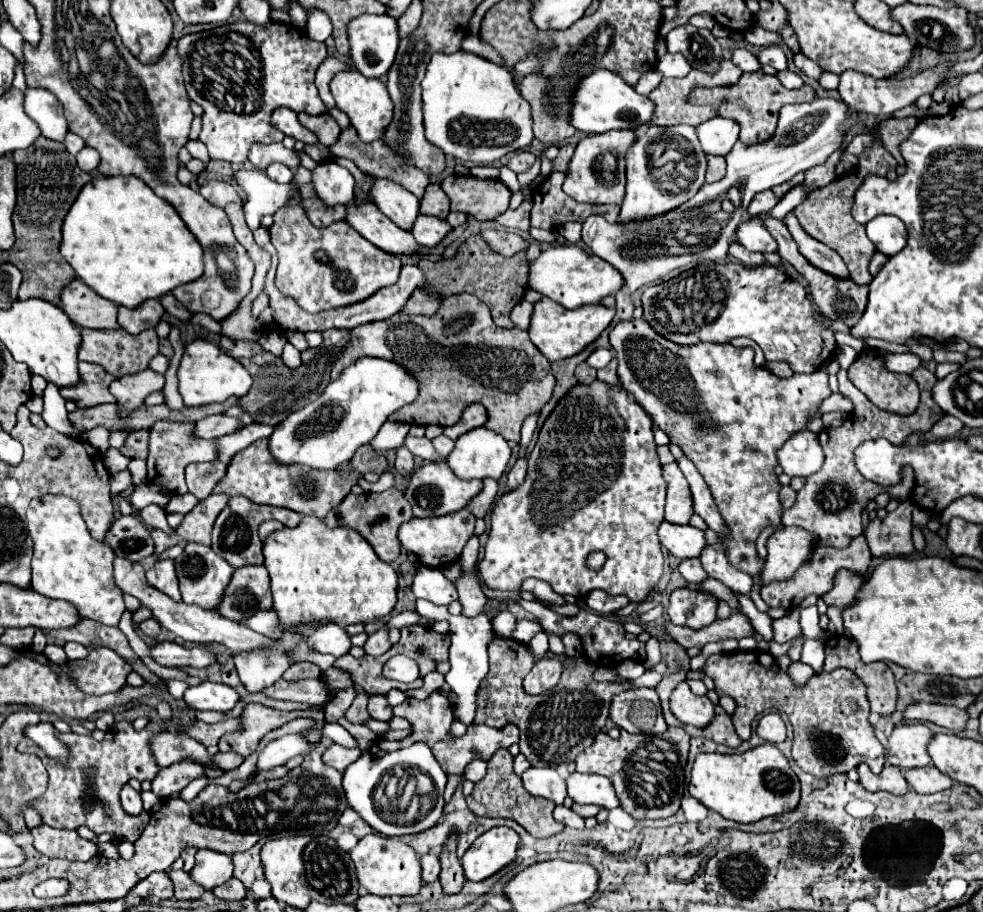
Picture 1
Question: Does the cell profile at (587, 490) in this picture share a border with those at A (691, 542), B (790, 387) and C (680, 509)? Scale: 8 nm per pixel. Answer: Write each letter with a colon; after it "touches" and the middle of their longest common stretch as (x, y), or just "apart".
A: touches (657, 533)
B: touches (639, 404)
C: touches (666, 492)

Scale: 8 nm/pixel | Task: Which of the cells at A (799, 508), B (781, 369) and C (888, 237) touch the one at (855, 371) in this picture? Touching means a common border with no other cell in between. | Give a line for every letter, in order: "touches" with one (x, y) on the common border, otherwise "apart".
A: touches (880, 407)
B: apart
C: apart

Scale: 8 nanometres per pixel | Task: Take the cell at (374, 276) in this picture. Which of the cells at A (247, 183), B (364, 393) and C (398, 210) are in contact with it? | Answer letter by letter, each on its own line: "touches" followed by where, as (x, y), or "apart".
A: touches (281, 207)
B: apart
C: apart

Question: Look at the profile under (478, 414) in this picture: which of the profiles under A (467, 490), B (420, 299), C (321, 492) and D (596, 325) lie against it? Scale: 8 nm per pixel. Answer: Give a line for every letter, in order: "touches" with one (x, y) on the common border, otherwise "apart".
A: apart
B: apart
C: apart
D: apart

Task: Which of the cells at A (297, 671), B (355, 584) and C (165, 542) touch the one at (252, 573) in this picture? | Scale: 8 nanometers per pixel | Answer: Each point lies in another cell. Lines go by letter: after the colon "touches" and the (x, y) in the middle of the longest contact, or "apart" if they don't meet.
A: apart
B: touches (269, 584)
C: apart

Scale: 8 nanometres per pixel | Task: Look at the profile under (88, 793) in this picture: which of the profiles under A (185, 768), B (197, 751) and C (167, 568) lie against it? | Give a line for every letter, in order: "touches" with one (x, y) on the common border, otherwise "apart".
A: touches (156, 775)
B: touches (151, 750)
C: apart

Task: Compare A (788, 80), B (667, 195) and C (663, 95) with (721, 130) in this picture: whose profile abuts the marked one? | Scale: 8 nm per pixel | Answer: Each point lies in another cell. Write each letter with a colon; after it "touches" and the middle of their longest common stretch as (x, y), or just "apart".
A: apart
B: touches (699, 141)
C: touches (707, 120)

